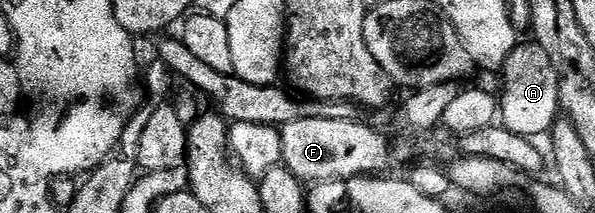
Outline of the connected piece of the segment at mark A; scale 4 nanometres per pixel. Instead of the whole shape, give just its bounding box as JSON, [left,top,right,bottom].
[500,42,560,138]

